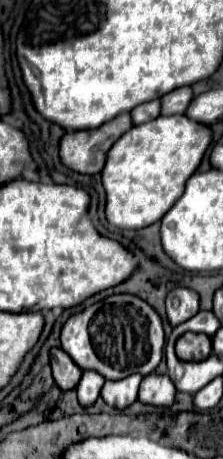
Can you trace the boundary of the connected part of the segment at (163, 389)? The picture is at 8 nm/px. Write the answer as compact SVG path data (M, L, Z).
M148 375L148 379L142 379L138 399L144 405L172 407L176 399L176 387L168 375Z

